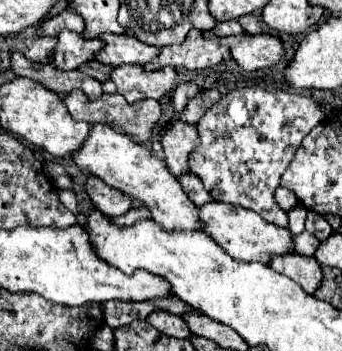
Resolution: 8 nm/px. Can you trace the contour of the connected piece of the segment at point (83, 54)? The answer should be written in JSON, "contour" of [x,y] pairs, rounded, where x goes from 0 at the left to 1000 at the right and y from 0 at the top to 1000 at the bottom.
{"contour":[[[181,88],[170,100],[170,128],[158,140],[152,179],[181,202],[211,202],[228,197],[240,179],[263,174],[298,134],[298,111],[246,111],[228,94]]]}

